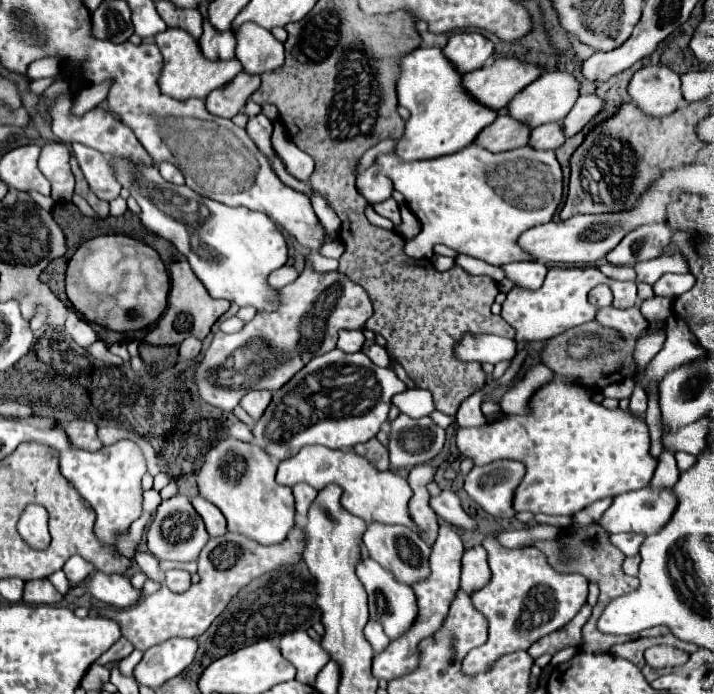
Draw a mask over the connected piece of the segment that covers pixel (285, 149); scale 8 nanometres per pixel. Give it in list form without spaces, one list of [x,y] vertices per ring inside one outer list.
[[[280,121],[274,122],[271,143],[273,149],[277,151],[277,155],[283,159],[285,169],[293,177],[297,177],[299,181],[307,181],[311,177],[313,159],[289,139],[286,128]]]

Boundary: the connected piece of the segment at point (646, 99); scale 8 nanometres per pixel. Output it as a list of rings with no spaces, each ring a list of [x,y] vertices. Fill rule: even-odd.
[[[665,65],[639,69],[629,83],[629,95],[651,117],[665,117],[683,105],[681,79]]]

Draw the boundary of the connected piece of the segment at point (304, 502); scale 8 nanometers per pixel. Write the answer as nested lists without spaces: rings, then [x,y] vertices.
[[[299,483],[293,487],[293,495],[295,495],[295,503],[297,503],[297,513],[305,517],[313,499],[317,497],[317,489],[313,489],[307,483]]]

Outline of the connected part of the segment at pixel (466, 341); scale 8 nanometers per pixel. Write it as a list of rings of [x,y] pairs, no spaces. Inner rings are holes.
[[[465,333],[455,343],[455,357],[463,363],[499,363],[499,361],[511,361],[515,357],[515,341],[505,339],[499,335],[475,335]]]

